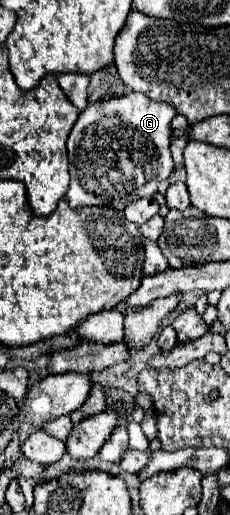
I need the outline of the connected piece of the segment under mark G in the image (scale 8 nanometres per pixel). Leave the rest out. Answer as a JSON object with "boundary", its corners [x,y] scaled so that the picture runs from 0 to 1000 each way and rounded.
{"boundary":[[[565,179],[530,190],[383,202],[296,264],[296,396],[313,404],[487,400],[539,408],[557,392],[661,384],[687,373],[696,353],[757,334],[739,303],[739,237],[765,221],[765,210],[730,198],[670,198],[617,179]]]}

